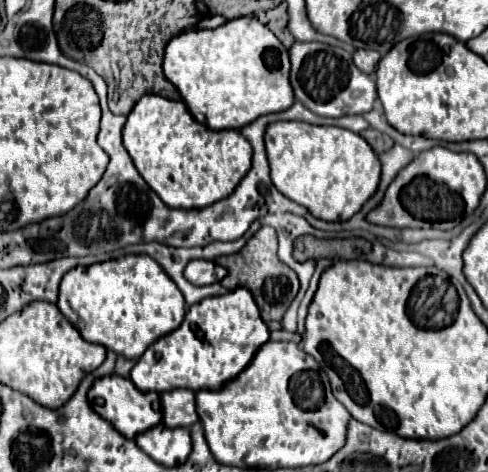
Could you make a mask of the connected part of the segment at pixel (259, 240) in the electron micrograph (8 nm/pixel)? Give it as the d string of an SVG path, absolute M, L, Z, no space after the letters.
M262 226L248 242L246 246L238 252L238 254L232 254L232 256L218 256L214 262L218 262L220 266L224 266L228 270L228 276L220 282L224 288L228 290L234 290L234 288L240 288L240 286L246 286L258 308L260 308L260 314L264 318L264 322L270 322L270 320L282 320L284 312L288 310L290 302L294 300L298 288L300 288L300 282L298 282L298 276L292 268L288 268L284 262L280 262L280 258L276 256L276 250L278 250L278 242L276 242L276 230L270 228L270 226Z

